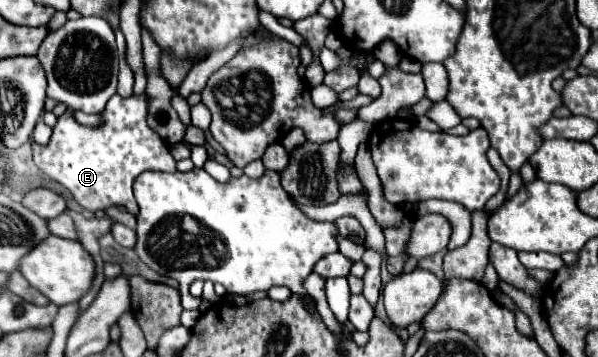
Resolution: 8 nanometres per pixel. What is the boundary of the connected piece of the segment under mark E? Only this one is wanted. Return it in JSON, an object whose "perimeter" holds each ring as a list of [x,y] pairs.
{"perimeter":[[[113,95],[103,111],[103,119],[105,123],[97,129],[83,127],[75,121],[73,111],[67,109],[57,117],[49,145],[33,145],[33,159],[47,177],[69,189],[75,201],[87,211],[117,205],[135,215],[139,207],[131,191],[131,181],[143,171],[177,171],[177,161],[171,157],[167,143],[147,127],[145,95],[129,99]]]}

